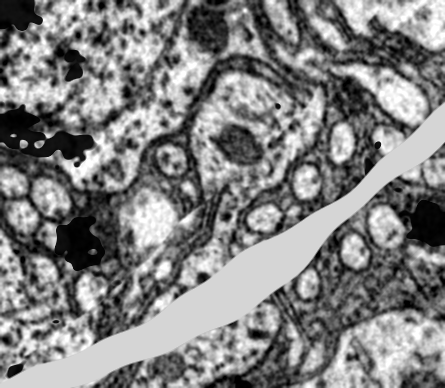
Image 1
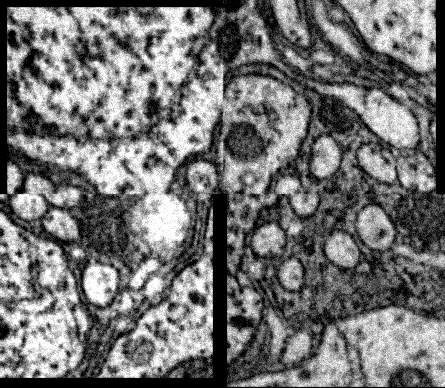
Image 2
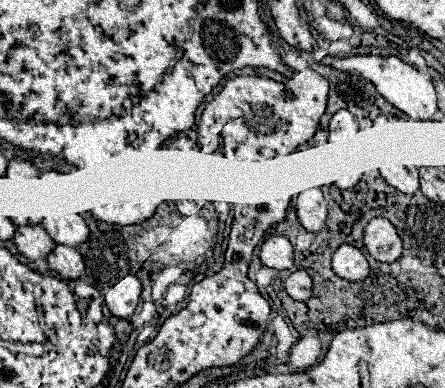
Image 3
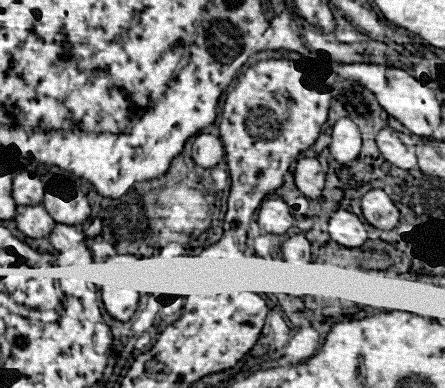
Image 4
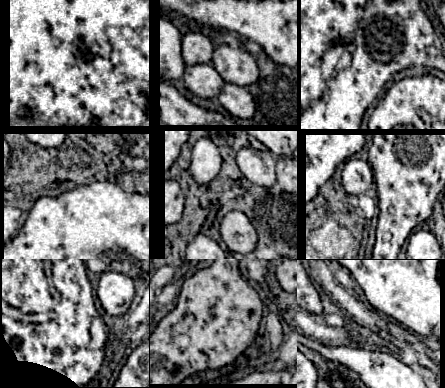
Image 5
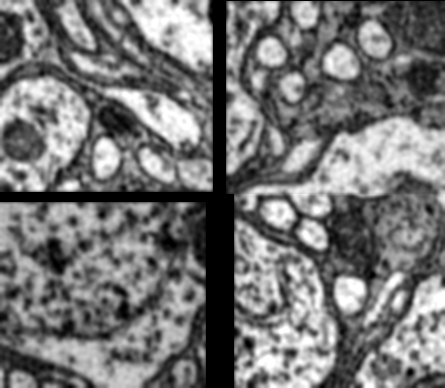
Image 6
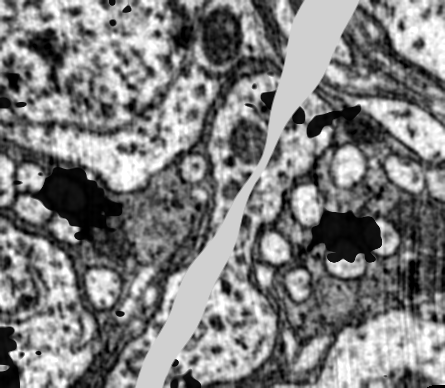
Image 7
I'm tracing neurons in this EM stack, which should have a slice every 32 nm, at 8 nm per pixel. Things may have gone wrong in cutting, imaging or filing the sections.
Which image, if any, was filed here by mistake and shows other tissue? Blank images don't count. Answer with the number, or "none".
none

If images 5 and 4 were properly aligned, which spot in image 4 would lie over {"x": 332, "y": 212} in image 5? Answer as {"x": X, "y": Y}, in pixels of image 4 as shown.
{"x": 184, "y": 184}

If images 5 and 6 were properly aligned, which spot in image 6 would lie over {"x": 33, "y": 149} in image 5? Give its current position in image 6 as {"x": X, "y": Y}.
{"x": 329, "y": 81}

